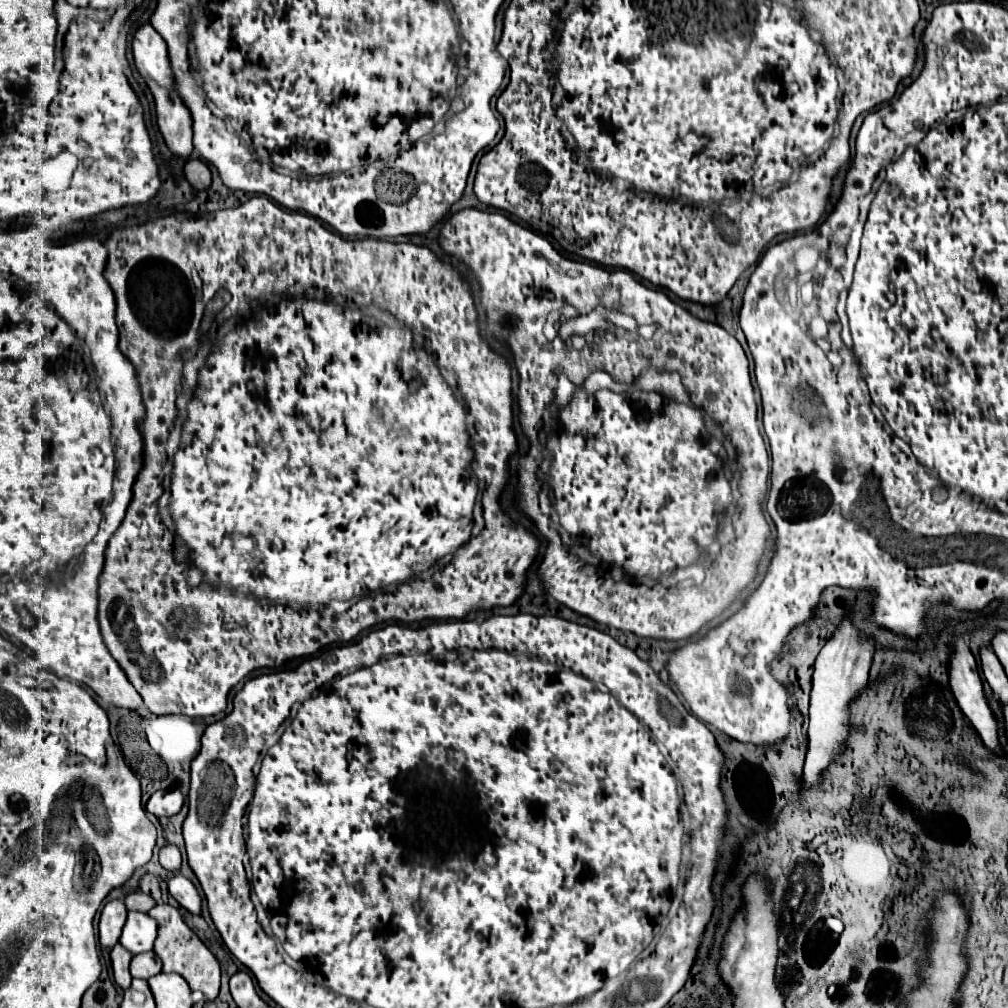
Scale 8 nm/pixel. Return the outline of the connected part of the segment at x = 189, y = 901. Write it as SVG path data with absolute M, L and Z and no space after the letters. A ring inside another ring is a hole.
M175 873L171 879L169 879L169 893L173 895L173 899L185 907L189 913L195 913L195 915L201 915L201 897L195 889L195 885L183 877L181 873Z

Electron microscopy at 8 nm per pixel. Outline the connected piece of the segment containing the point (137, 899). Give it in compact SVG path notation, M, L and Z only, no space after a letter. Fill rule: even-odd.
M137 891L137 893L129 893L127 897L125 897L125 905L127 905L127 909L131 911L131 909L135 909L135 911L149 911L149 909L153 909L157 903L155 903L155 899L151 897L151 895L145 895L145 893L141 893L141 891Z

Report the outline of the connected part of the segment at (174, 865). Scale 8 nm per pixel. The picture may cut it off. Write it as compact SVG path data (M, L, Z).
M165 845L159 851L159 861L171 873L175 873L175 871L181 869L181 853L179 853L179 849L175 845Z

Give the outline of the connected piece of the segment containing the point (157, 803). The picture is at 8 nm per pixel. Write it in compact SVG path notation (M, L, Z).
M165 789L151 795L147 801L147 811L155 817L173 817L183 807L183 795L179 789Z

